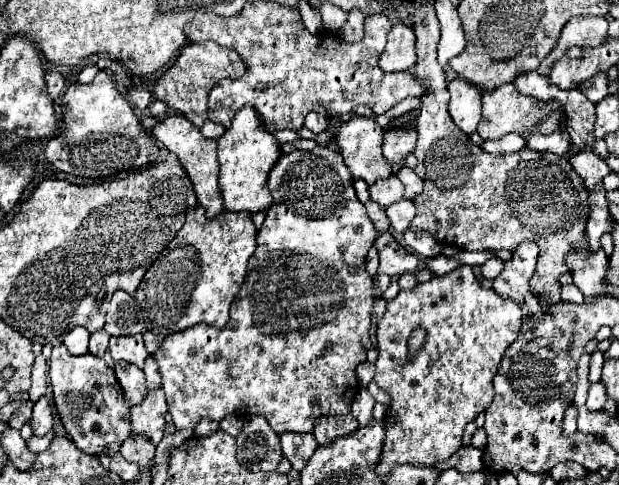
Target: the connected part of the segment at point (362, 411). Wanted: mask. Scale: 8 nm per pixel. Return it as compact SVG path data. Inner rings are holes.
M360 389L352 401L352 415L358 419L360 425L368 425L372 423L372 407L374 407L374 399L368 393L368 389Z

